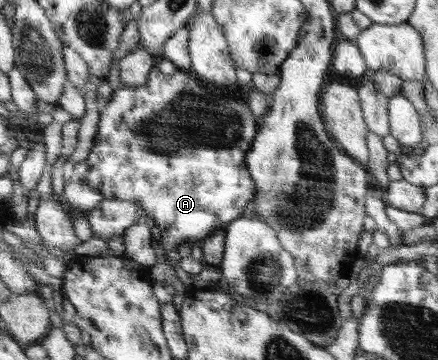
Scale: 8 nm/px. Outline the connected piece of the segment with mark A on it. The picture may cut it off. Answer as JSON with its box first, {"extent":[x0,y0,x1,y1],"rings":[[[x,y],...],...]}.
{"extent":[80,65,259,253],"rings":[[[157,65],[151,68],[149,80],[145,84],[135,87],[121,85],[112,94],[113,98],[102,104],[100,113],[101,122],[93,138],[93,147],[86,159],[89,164],[89,172],[86,177],[80,178],[80,180],[93,187],[93,189],[97,189],[103,195],[103,199],[141,205],[143,217],[150,215],[156,223],[154,231],[159,251],[163,253],[175,251],[183,242],[193,244],[198,240],[209,237],[211,234],[216,233],[216,231],[225,230],[229,223],[249,210],[253,196],[255,195],[256,185],[247,171],[245,155],[249,153],[249,149],[255,139],[259,121],[251,114],[251,110],[249,110],[249,107],[245,103],[239,103],[239,101],[225,99],[225,97],[209,93],[195,79],[191,79],[187,73],[175,72],[174,75],[165,77]]]}

